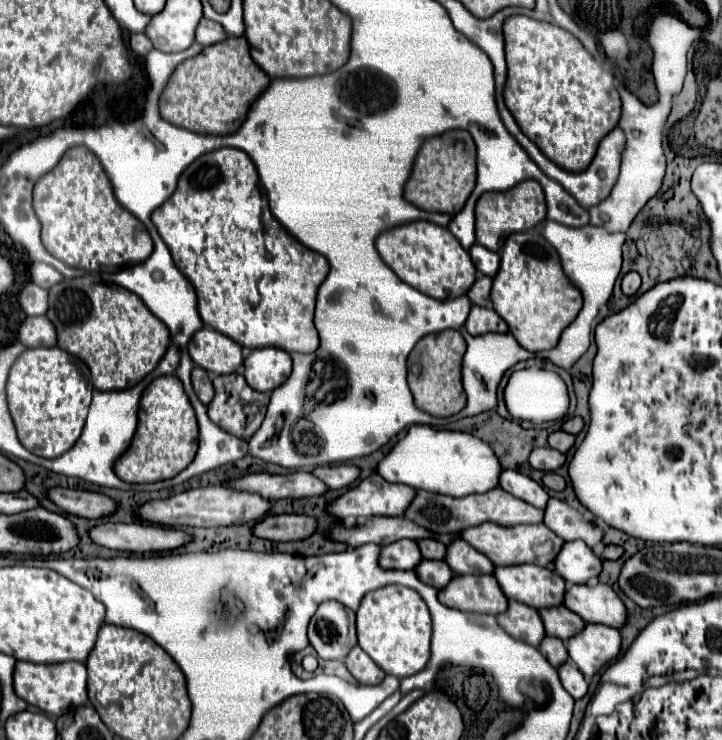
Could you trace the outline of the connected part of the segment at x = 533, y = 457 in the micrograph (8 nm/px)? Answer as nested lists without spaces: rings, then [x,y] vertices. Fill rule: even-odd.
[[[536,448],[530,454],[530,464],[536,470],[544,470],[544,472],[554,472],[558,470],[562,464],[566,462],[566,456],[558,450],[552,448]]]

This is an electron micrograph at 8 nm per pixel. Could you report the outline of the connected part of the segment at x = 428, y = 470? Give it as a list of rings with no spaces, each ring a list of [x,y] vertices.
[[[412,426],[378,464],[378,474],[392,484],[406,484],[436,494],[452,494],[452,498],[484,494],[498,488],[500,470],[502,466],[494,450],[484,440],[466,432],[434,430],[430,426]]]

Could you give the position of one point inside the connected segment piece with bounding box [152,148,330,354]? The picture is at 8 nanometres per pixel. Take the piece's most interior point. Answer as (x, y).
(256, 283)

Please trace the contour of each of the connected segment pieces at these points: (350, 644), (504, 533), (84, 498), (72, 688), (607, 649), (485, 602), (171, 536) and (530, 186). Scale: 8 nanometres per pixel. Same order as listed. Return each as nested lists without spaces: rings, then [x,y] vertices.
[[[334,600],[322,602],[310,620],[308,638],[320,658],[344,660],[356,646],[356,636],[350,632],[348,608]]]
[[[492,522],[480,524],[476,528],[468,528],[462,532],[462,540],[472,544],[476,550],[486,554],[496,566],[514,566],[514,564],[536,564],[548,570],[554,570],[554,560],[558,550],[562,550],[564,540],[556,536],[544,524],[520,524],[512,528],[494,526]]]
[[[52,488],[48,492],[50,500],[60,506],[66,514],[82,518],[102,518],[112,516],[118,510],[118,502],[102,492],[88,490],[70,490],[70,488]]]
[[[18,662],[14,672],[14,690],[28,704],[38,706],[42,712],[58,718],[60,714],[88,702],[86,678],[88,678],[86,666],[80,662],[64,662],[64,664],[50,664],[50,666]]]
[[[586,624],[586,628],[568,640],[570,660],[578,666],[586,680],[594,678],[602,666],[618,658],[622,648],[622,638],[616,628]]]
[[[490,574],[482,576],[454,576],[452,582],[440,590],[440,602],[458,608],[484,614],[502,614],[508,608],[508,598],[504,596],[498,580]]]
[[[100,524],[92,528],[90,538],[106,548],[122,552],[166,552],[192,542],[192,536],[182,530],[144,526],[144,524]]]
[[[524,180],[508,192],[486,192],[476,204],[476,242],[492,252],[498,252],[502,248],[502,242],[506,242],[512,232],[530,230],[544,218],[546,200],[542,186],[536,180]]]

